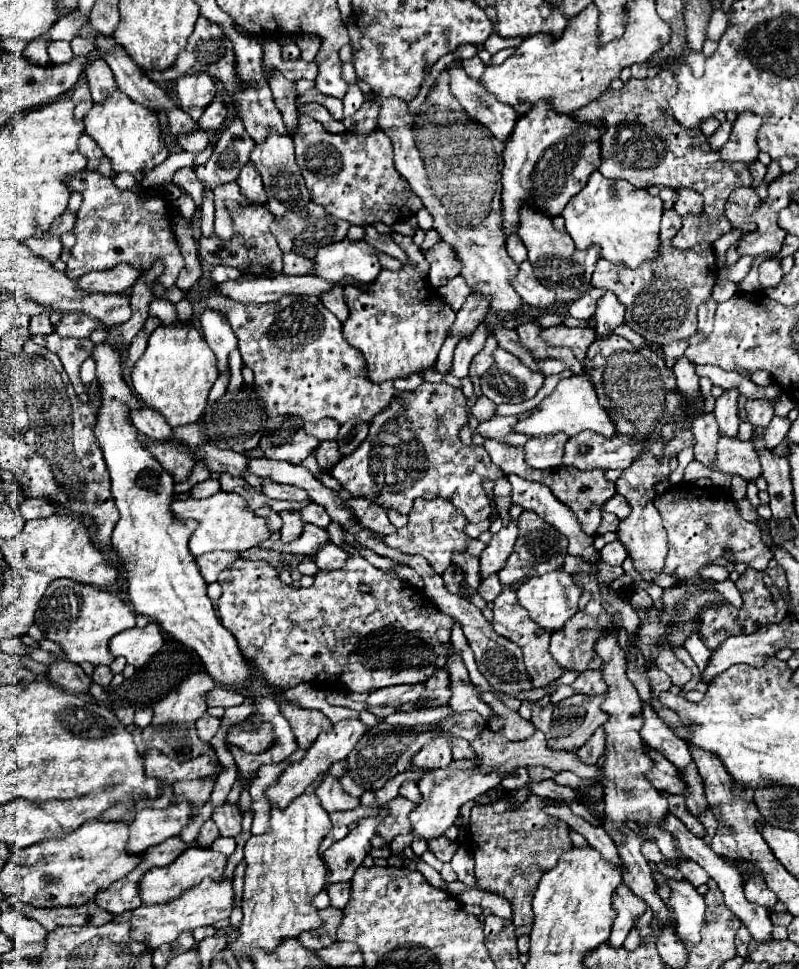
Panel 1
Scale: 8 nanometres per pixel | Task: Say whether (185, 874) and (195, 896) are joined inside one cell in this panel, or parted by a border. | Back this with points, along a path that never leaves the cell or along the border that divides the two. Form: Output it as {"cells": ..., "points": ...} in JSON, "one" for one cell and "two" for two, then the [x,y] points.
{"cells":"two","points":[[167,901],[179,897],[179,894],[182,894],[186,889],[190,889],[190,887],[195,887],[195,884],[200,884],[205,878],[219,882]]}

